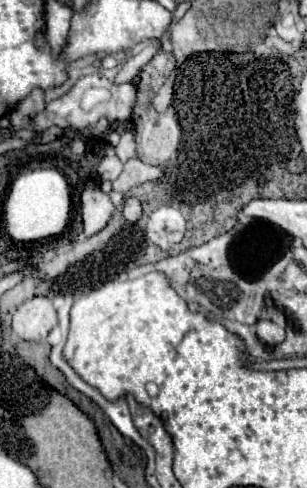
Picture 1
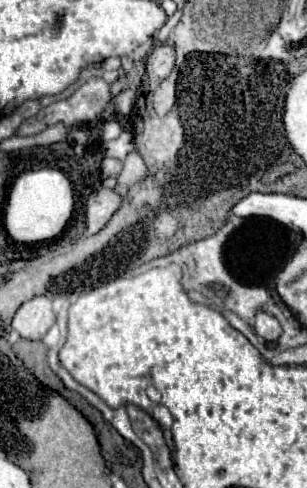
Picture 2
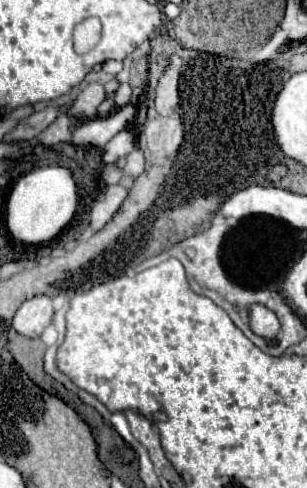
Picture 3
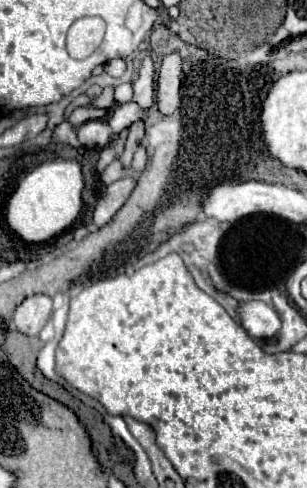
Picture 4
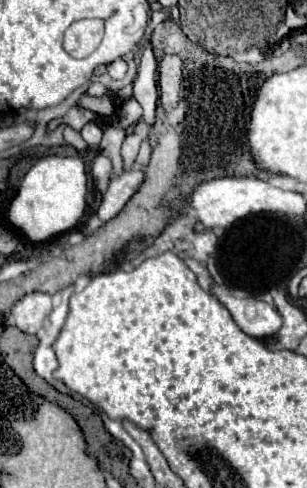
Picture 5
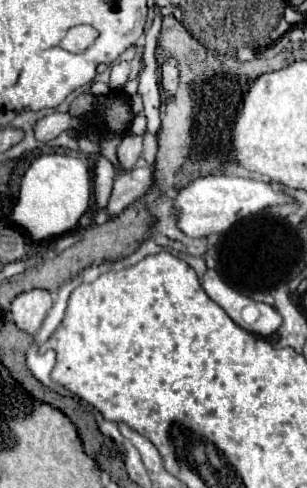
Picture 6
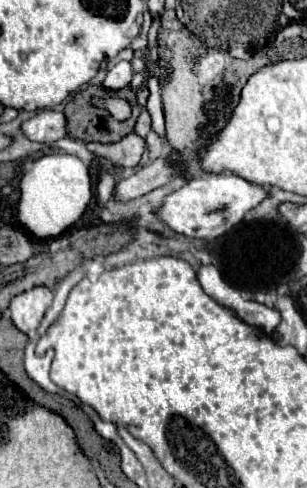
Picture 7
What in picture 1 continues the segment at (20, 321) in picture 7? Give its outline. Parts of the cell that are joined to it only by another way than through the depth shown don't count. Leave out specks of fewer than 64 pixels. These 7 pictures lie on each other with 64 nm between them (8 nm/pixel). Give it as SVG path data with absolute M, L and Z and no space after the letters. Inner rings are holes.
M44 296L26 300L12 316L12 332L20 340L44 342L48 332L58 324L52 302Z

